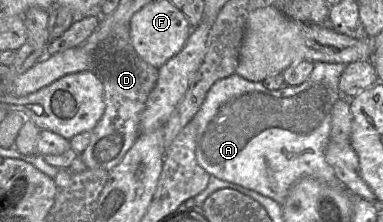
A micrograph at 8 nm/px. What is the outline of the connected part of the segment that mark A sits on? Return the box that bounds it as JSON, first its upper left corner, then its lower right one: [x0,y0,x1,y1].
[192,62,349,206]

